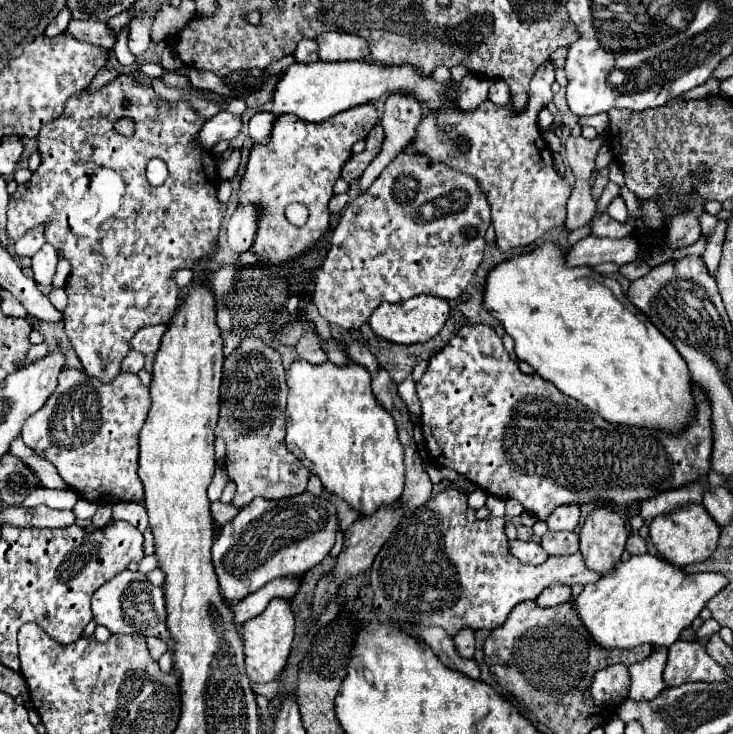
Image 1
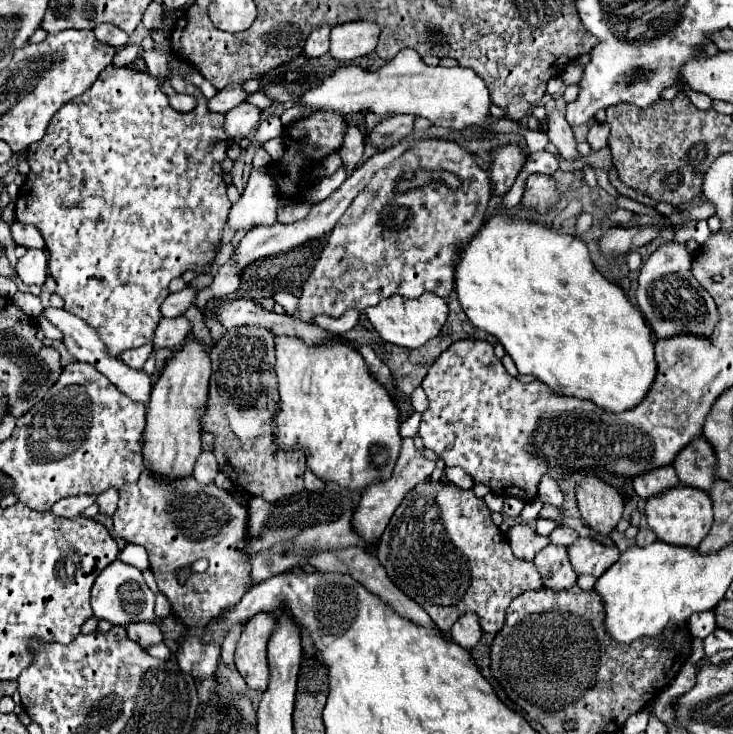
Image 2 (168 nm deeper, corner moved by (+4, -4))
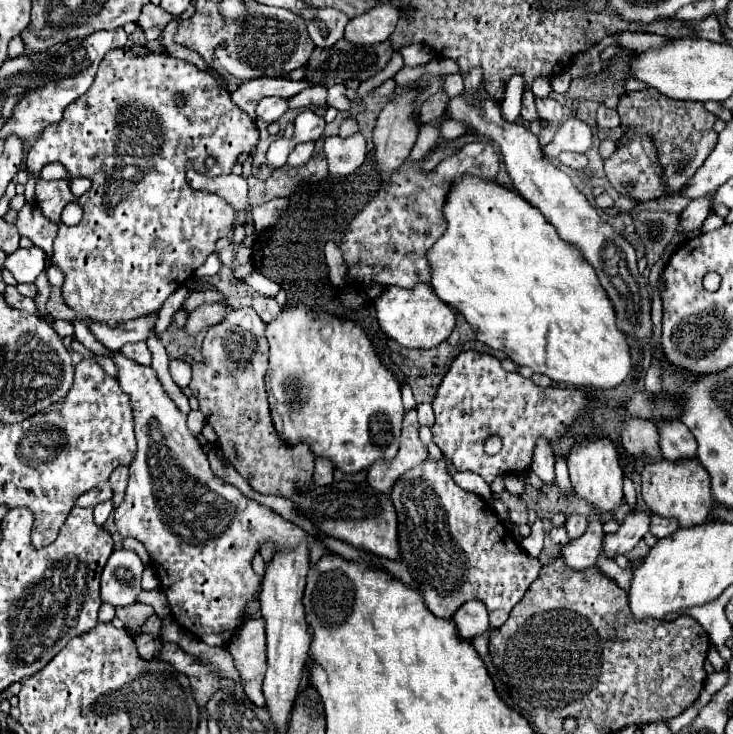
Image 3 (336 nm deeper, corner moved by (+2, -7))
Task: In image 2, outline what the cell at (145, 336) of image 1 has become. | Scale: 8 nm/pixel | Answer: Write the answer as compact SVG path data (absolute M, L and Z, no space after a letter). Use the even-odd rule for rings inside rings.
M186 317L176 319L162 319L152 333L154 347L178 347L190 335L190 321Z

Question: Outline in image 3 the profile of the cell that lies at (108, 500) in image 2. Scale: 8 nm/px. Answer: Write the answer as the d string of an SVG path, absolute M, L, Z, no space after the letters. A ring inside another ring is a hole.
M118 466L118 468L112 472L110 482L112 482L112 486L114 486L114 498L112 498L112 502L114 502L114 506L118 506L118 504L122 502L122 498L124 498L124 490L126 490L128 466Z

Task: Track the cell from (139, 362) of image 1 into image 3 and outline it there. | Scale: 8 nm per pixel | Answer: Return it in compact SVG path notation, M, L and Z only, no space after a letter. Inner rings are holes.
M146 342L124 344L124 346L120 348L120 352L122 352L126 358L130 358L130 360L134 360L134 362L138 362L138 364L146 364L146 366L148 366L150 360L152 360L152 354L150 354Z

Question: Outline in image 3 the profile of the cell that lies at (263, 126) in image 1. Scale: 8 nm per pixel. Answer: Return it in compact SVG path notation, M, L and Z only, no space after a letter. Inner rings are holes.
M306 142L306 144L298 144L290 156L288 156L288 166L300 166L300 164L306 164L310 160L314 152L314 142Z

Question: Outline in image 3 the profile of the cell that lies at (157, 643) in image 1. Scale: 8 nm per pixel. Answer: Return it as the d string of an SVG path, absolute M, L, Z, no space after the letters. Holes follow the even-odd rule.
M134 602L134 604L128 604L128 606L118 606L116 608L116 616L130 630L140 628L150 618L150 614L154 614L154 608L150 604L140 604L140 602Z

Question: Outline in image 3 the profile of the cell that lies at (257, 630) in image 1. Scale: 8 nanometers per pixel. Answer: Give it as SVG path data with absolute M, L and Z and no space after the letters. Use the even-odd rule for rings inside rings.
M250 618L238 634L232 638L232 650L228 646L234 666L240 674L244 694L250 702L264 708L266 700L262 694L262 680L266 674L266 638L262 618Z

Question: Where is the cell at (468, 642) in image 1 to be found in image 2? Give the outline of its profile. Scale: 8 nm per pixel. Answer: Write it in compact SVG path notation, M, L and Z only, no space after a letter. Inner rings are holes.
M462 615L450 629L450 639L464 649L474 649L480 637L482 637L482 631L476 615Z

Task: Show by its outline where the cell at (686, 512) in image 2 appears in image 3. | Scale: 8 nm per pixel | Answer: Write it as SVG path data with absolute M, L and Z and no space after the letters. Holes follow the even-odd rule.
M662 458L644 466L642 496L644 496L648 510L666 518L674 516L680 520L680 526L702 524L708 518L710 508L714 506L714 498L710 492L710 474L702 468L702 464L696 458L678 460L678 462L670 462Z

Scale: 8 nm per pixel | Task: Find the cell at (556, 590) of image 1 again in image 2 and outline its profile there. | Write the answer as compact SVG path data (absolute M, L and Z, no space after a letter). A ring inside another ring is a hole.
M556 545L544 547L534 557L534 565L542 575L544 589L566 591L566 589L574 587L574 583L578 579L578 575L572 571L572 567L568 567L566 547L556 547Z

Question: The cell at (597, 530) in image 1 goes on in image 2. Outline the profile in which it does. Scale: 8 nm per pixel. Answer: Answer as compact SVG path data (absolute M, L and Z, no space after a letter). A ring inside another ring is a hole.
M588 477L576 485L576 497L582 521L586 521L598 537L610 537L624 511L620 493L610 485Z

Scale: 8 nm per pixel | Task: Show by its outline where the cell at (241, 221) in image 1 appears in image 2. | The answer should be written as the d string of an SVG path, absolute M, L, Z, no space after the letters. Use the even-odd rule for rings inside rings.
M268 167L254 169L244 193L236 203L232 203L228 215L228 227L238 231L250 231L254 227L272 227L276 219L276 183L268 175Z

